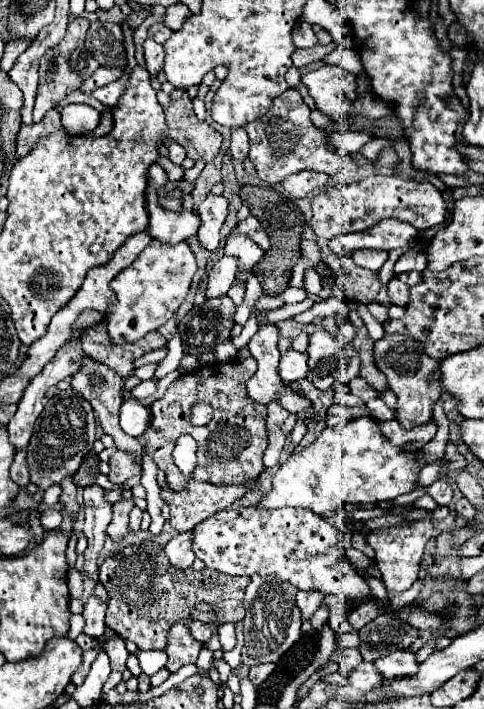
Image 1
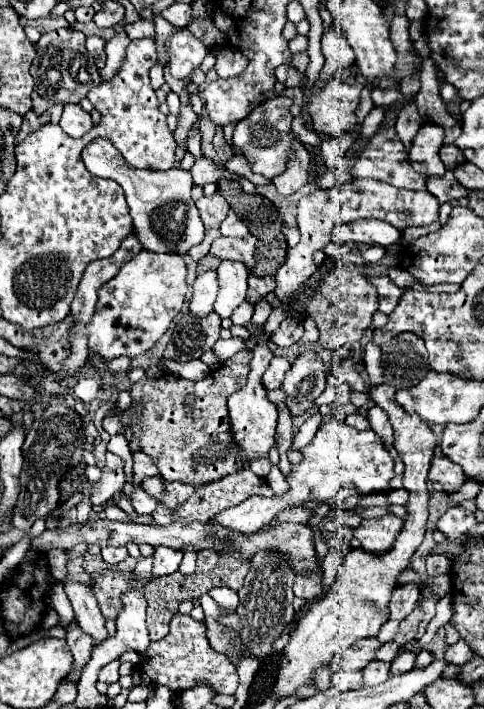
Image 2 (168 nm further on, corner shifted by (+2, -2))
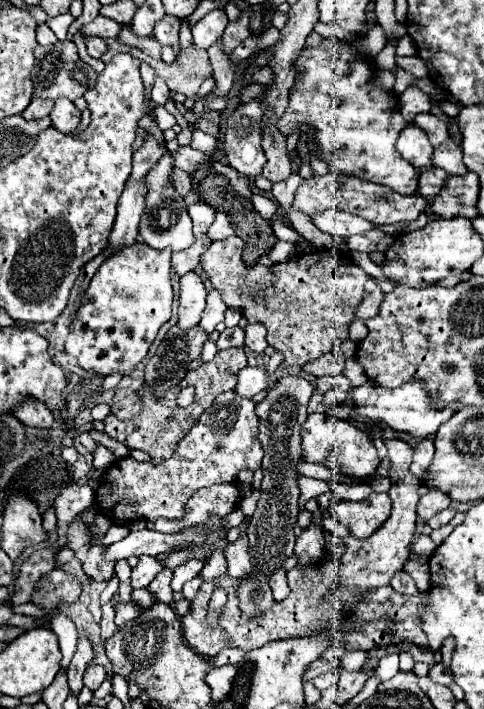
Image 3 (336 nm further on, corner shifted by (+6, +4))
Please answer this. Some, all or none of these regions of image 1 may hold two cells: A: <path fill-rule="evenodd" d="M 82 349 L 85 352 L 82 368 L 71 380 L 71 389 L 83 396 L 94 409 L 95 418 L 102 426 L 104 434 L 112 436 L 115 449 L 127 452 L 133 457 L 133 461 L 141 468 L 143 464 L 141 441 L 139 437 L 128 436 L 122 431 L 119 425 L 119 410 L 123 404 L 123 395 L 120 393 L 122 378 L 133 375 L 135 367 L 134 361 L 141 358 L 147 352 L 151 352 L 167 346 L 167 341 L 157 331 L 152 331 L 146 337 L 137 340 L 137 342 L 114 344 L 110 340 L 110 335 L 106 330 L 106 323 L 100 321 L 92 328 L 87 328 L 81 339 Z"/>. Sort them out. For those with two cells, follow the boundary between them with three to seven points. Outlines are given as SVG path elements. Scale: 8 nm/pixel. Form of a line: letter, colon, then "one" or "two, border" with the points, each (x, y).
A: two, border (85, 357), (89, 356), (95, 361), (107, 365), (121, 378)

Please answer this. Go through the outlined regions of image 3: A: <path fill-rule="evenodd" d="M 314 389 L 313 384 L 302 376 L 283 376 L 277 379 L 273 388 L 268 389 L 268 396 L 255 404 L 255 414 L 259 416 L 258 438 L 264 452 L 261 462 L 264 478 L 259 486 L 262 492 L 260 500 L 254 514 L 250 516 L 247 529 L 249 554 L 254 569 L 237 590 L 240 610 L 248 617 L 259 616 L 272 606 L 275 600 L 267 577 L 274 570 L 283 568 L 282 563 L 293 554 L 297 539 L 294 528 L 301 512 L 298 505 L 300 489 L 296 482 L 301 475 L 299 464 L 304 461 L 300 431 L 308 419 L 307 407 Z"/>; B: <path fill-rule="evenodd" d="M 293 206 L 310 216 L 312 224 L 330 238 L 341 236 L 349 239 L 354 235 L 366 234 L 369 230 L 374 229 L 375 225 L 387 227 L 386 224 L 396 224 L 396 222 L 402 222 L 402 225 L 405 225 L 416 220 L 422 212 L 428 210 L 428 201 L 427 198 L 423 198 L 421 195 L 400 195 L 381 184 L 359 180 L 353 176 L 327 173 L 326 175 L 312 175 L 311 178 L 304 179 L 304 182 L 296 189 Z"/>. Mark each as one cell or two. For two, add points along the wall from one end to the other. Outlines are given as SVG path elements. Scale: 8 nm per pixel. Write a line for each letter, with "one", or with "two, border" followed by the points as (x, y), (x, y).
A: one
B: two, border (311, 217), (316, 212), (337, 208), (354, 213), (360, 218), (375, 224)

